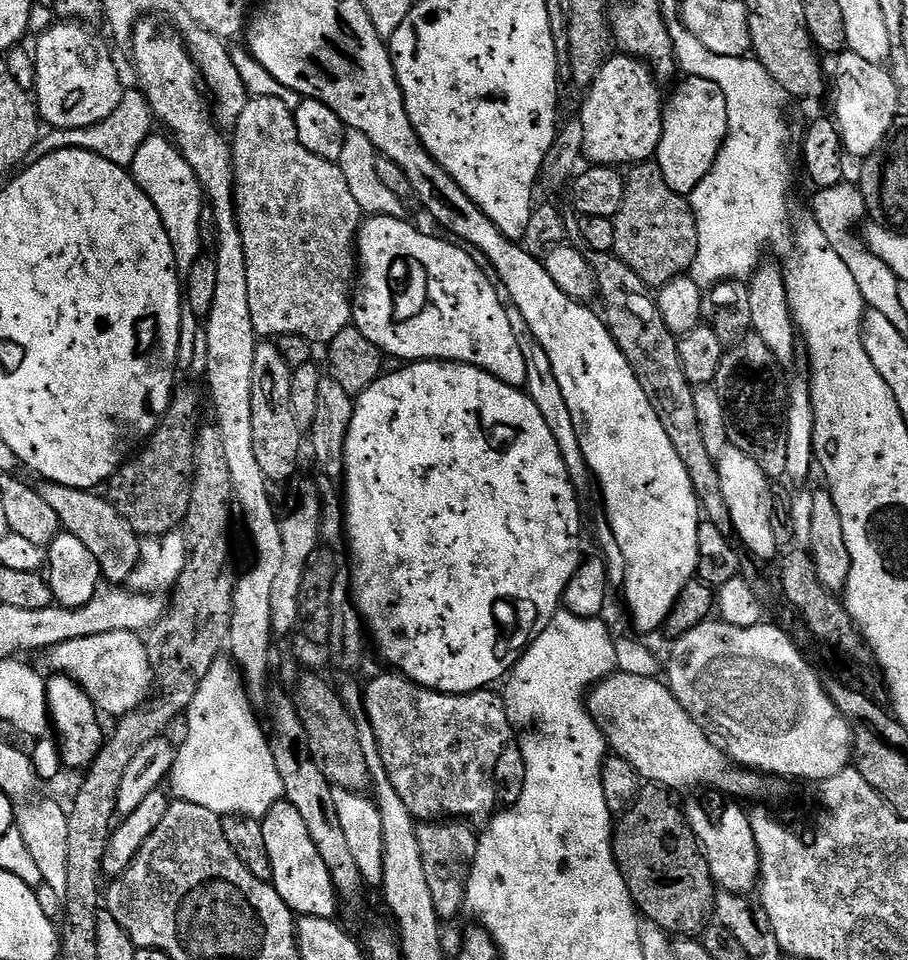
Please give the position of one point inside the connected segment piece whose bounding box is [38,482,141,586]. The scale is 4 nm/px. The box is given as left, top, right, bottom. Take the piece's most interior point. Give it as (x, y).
(93, 518)

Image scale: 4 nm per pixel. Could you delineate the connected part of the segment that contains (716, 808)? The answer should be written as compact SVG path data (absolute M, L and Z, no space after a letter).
M692 800L686 804L686 815L717 889L748 894L757 887L760 879L760 851L754 838L751 815L736 805L739 803L728 803L732 804L723 804L720 800L712 800L709 804L704 800Z

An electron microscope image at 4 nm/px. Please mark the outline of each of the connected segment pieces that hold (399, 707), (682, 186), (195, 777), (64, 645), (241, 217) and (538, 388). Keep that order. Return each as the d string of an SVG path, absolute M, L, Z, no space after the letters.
M391 675L376 676L368 685L363 685L362 708L374 730L386 774L394 790L398 790L398 798L406 802L406 810L410 810L412 819L417 822L455 818L476 826L483 825L498 808L494 790L494 766L502 750L509 747L511 740L508 739L514 736L503 695L496 690L481 690L452 696L448 692L422 688L403 675Z
M684 76L681 84L672 92L672 97L667 97L664 110L664 125L662 126L662 138L658 142L658 150L654 157L654 163L662 170L662 178L680 196L691 197L692 192L710 174L714 162L724 145L724 139L728 133L728 115L726 114L726 94L710 78L698 78L697 76Z
M217 658L186 713L188 733L184 745L177 747L170 777L171 795L176 800L206 806L221 818L249 816L258 821L284 800L282 778L278 778L265 729L248 709L248 703L250 697L236 666L231 659Z
M111 632L110 634L94 634L90 638L74 638L54 645L47 656L56 670L71 676L75 684L82 686L82 690L94 701L97 709L105 717L108 715L112 716L111 718L119 718L130 714L136 708L148 703L153 695L154 681L148 649L145 641L135 632Z
M254 96L249 99L246 110L238 118L231 129L232 165L236 175L236 217L242 234L242 246L246 256L246 283L250 290L250 318L254 322L257 337L275 338L286 334L298 334L312 341L313 345L326 346L342 330L352 324L352 298L354 295L354 277L358 272L358 253L355 249L358 239L362 213L350 185L346 183L339 163L318 158L318 154L310 154L302 142L298 142L298 126L293 109L286 102L278 102L278 98L262 98Z
M510 305L506 306L507 318L509 319L510 327L513 328L514 338L517 339L517 345L521 348L522 358L526 363L527 382L525 391L528 396L541 411L542 418L545 419L546 426L549 427L551 434L554 435L554 440L558 444L558 450L562 453L563 461L566 465L567 476L571 480L578 494L584 494L592 487L594 477L589 470L585 455L582 454L581 443L578 442L577 431L574 429L574 422L570 415L570 410L566 407L566 400L562 395L562 390L559 389L558 380L554 376L553 367L550 364L550 358L542 349L541 343L535 338L530 326L526 323L526 318L517 307Z

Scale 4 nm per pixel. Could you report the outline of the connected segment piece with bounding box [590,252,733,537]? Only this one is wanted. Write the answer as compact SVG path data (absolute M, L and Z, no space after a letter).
M592 252L590 259L596 275L598 304L604 307L602 319L607 324L618 350L622 350L626 362L630 362L630 370L634 370L642 390L646 390L646 398L650 398L650 406L654 406L654 414L658 414L662 426L666 426L666 434L670 434L670 442L674 442L674 450L678 450L678 458L682 458L682 466L686 466L686 474L690 474L690 482L694 486L696 501L700 503L703 519L718 526L722 534L731 537L733 531L730 506L726 506L726 498L722 494L722 482L716 469L717 457L710 455L702 443L702 430L698 426L698 413L694 406L696 388L682 370L682 358L678 358L678 337L666 330L666 322L662 322L662 314L658 314L655 295L644 285L642 278L638 278L638 274L634 274L634 270L626 266L626 262L619 260L612 252Z

